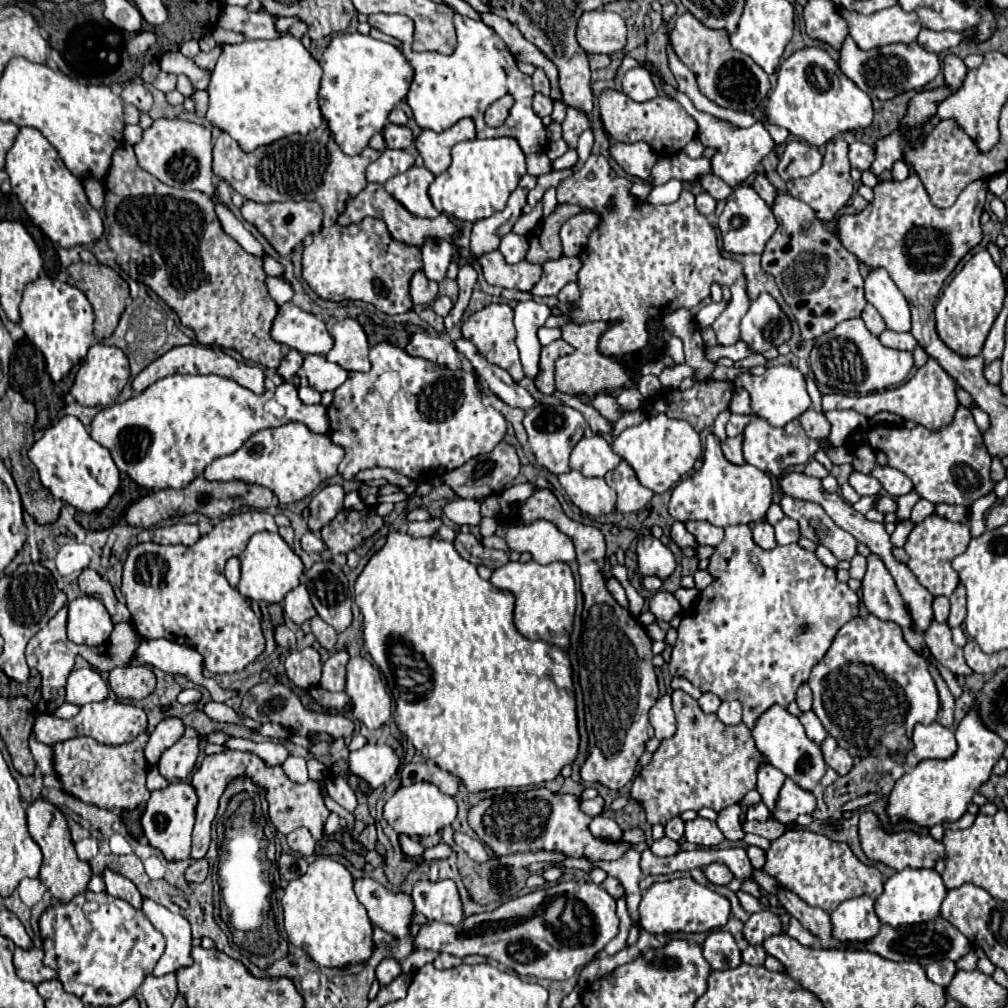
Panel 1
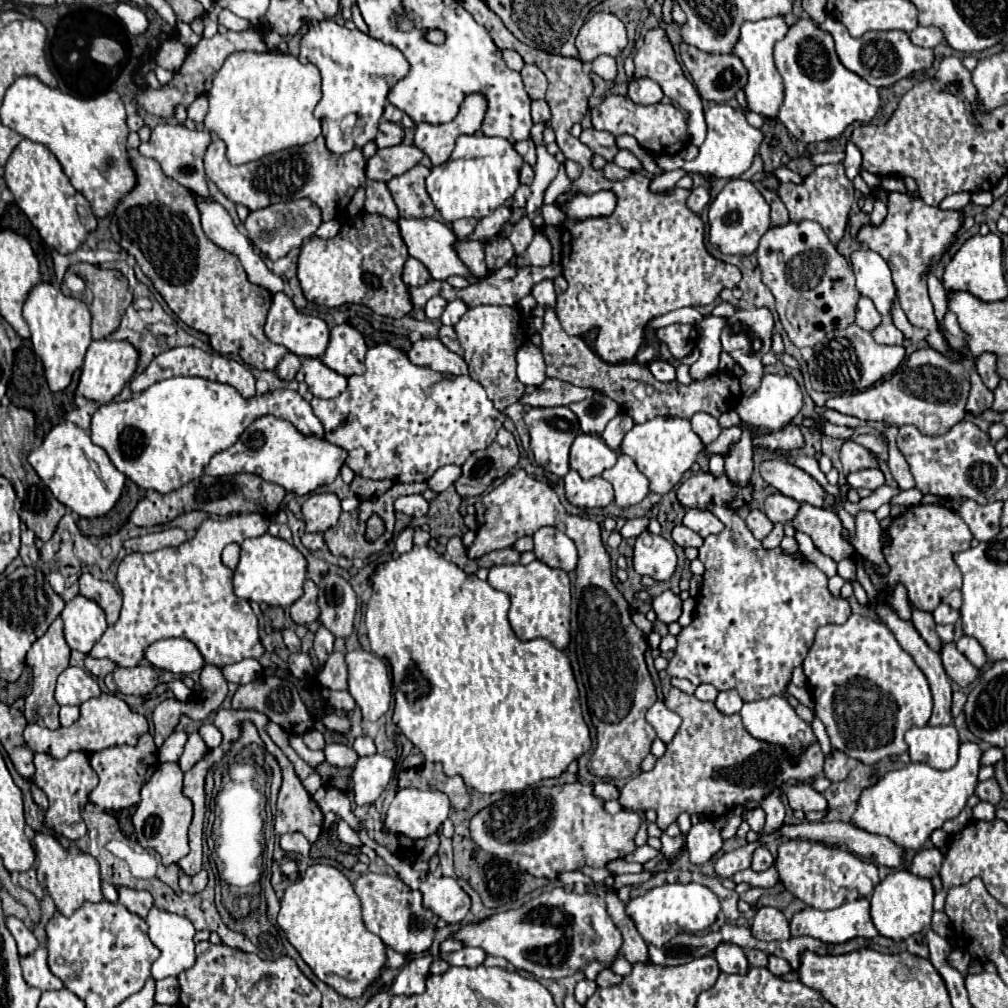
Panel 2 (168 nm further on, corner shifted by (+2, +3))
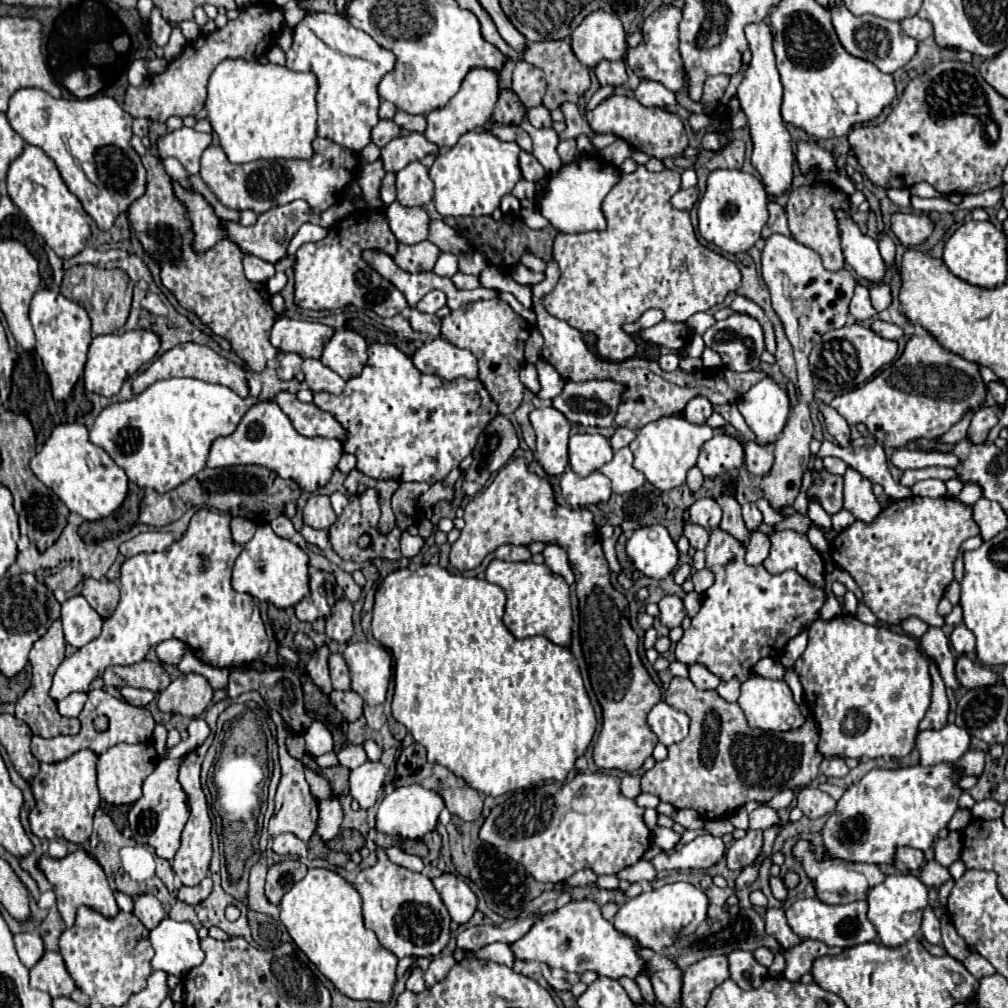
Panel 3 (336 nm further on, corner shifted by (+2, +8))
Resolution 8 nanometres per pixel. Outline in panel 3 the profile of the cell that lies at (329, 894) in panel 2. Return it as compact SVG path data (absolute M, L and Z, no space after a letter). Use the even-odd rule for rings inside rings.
M308 869L306 877L282 897L280 921L288 929L298 949L350 999L370 999L386 1003L396 983L398 957L384 949L376 933L364 927L362 899L352 883L330 869Z

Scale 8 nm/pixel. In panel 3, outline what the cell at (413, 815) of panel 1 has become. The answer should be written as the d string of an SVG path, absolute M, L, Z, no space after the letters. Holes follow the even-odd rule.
M422 785L398 787L390 795L386 795L384 801L380 803L376 815L376 829L380 833L400 835L404 839L422 839L426 833L436 829L438 815L442 809L444 809L444 799L436 791L424 789Z

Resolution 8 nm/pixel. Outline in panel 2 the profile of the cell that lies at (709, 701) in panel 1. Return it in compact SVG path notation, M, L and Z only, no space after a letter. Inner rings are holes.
M700 684L698 688L696 688L696 692L694 692L694 696L696 698L700 698L700 700L716 700L716 696L718 696L718 690L712 686L712 684Z

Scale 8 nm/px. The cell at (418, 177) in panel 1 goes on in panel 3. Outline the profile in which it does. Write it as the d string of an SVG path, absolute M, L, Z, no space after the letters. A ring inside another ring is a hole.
M414 161L396 173L398 203L404 207L422 207L432 201L434 183L428 177L428 169Z

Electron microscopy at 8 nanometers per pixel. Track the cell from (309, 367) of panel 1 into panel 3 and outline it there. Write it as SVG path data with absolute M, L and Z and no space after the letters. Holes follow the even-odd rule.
M304 359L301 369L304 371L304 381L312 391L326 391L334 395L342 393L346 381L330 367L322 365L320 359Z

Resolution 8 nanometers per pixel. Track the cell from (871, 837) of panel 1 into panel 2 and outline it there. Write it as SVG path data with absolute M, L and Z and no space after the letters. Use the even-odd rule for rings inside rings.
M924 848L920 852L916 852L914 856L914 864L910 868L910 872L914 872L920 878L934 878L940 872L942 866L942 852L938 848Z

